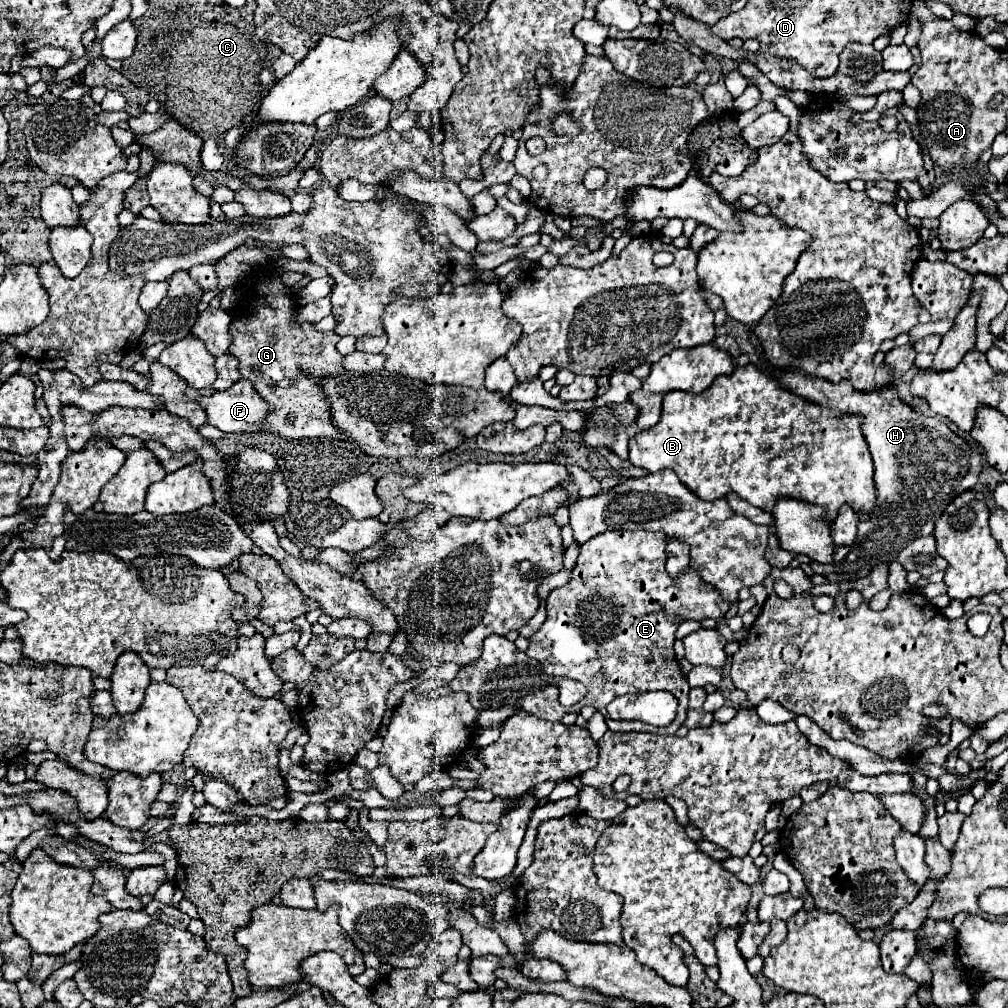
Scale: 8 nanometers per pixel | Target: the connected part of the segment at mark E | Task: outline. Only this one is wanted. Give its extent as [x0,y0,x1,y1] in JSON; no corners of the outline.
[527,530,729,734]

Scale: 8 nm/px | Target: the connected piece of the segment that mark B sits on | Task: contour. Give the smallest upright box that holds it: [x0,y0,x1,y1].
[629,364,875,520]

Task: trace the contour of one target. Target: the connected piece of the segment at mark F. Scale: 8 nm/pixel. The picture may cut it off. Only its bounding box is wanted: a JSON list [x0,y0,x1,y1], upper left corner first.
[199,380,273,436]

